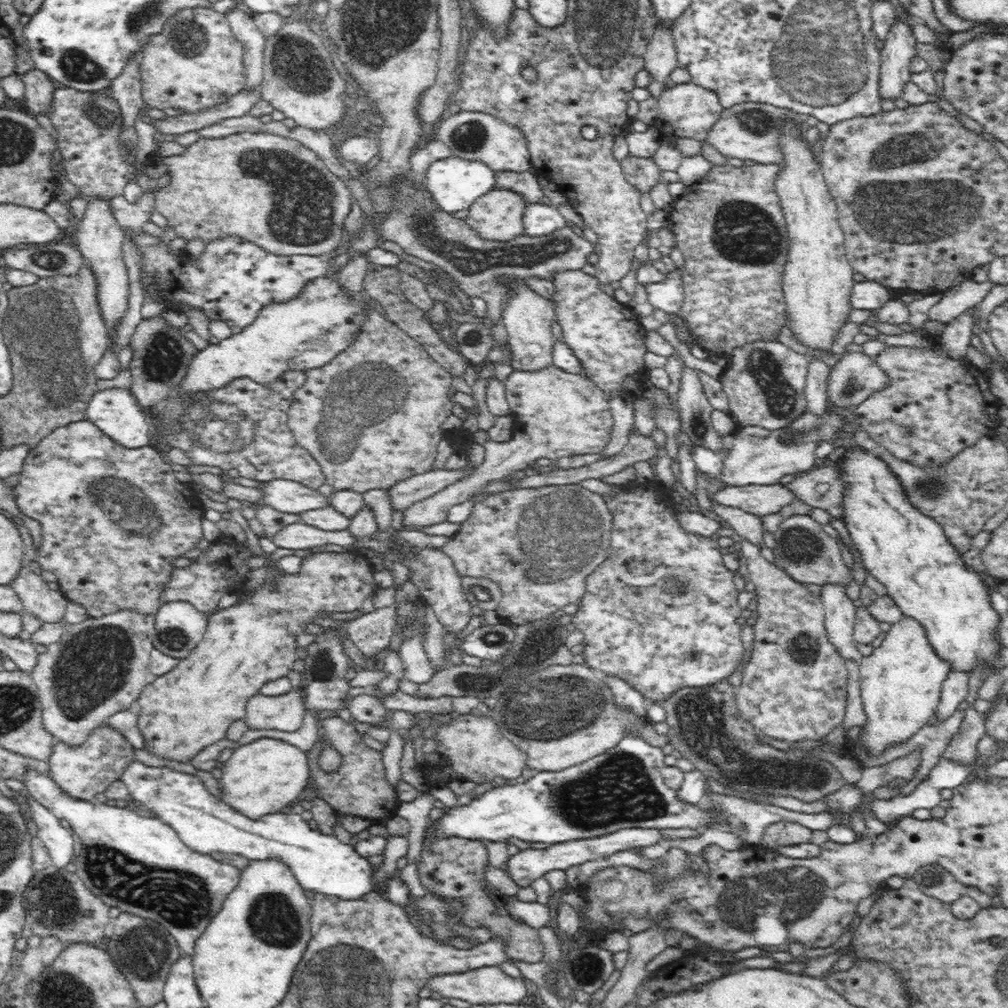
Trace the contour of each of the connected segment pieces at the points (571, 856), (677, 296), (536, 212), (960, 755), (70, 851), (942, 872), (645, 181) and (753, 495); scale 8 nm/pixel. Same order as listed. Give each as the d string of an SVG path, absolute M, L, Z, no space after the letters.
M622 828L616 832L598 836L596 838L582 838L580 840L571 840L568 842L561 842L560 844L552 844L545 849L524 849L518 854L508 856L508 860L504 862L504 872L511 878L511 880L520 888L531 886L537 878L544 877L546 872L550 870L566 870L571 866L578 866L596 858L604 858L620 850L629 850L635 846L652 846L658 844L662 840L669 839L665 837L658 828Z
M673 247L668 261L669 272L665 274L664 280L646 285L650 304L655 309L660 308L664 312L672 312L672 315L679 315L684 298L681 277L684 262L682 253Z
M530 203L523 216L524 234L544 236L566 227L567 221L552 204Z
M968 707L957 733L949 740L941 756L954 762L972 762L976 756L976 744L985 732L984 714Z
M32 799L30 812L39 828L37 836L40 836L46 845L52 864L64 869L67 864L74 862L77 841L67 829L60 825L60 819Z
M924 864L911 878L919 884L922 892L942 902L954 902L961 894L967 894L967 886L941 864Z
M628 156L620 163L627 182L641 192L648 194L655 185L664 182L660 176L661 169L651 158Z
M781 481L771 485L726 486L714 492L713 499L724 506L741 508L745 512L763 517L778 513L781 508L798 498Z

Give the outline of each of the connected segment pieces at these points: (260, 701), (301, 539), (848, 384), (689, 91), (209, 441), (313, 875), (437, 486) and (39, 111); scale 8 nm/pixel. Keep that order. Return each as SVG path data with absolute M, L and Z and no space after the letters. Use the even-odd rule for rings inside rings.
M294 688L276 696L264 696L259 692L248 699L246 710L244 719L248 728L294 732L302 726L304 693Z
M304 523L284 526L274 537L268 538L278 548L288 550L306 550L320 545L338 545L350 547L357 541L348 530L327 532Z
M847 352L841 360L831 366L831 372L827 381L827 398L829 409L842 408L842 406L858 406L862 404L874 392L878 392L888 384L886 371L879 367L875 359L865 353Z
M669 84L658 98L659 111L657 118L662 121L665 136L681 136L695 138L699 141L707 139L710 129L718 122L723 107L717 94L707 88L688 84Z
M286 371L269 385L258 384L252 379L234 379L228 386L214 390L204 398L198 398L192 406L186 406L184 410L183 405L187 399L178 394L176 386L176 389L171 391L165 400L162 400L162 403L146 410L147 417L152 423L158 423L160 428L164 429L162 444L168 444L172 449L180 449L192 461L192 464L216 466L224 472L234 469L238 471L239 476L265 482L274 479L296 481L316 490L327 482L326 477L316 460L296 442L287 422L288 409L294 400L294 392L304 382L305 372L302 371ZM177 411L180 411L180 428L177 428L175 424Z
M131 761L122 773L121 780L126 784L133 801L142 803L145 808L153 812L158 819L171 826L186 847L209 855L211 852L223 852L224 854L242 854L251 860L278 859L288 865L290 871L305 891L312 891L342 900L358 900L375 888L375 872L380 868L373 866L367 858L360 856L356 849L348 844L340 842L334 835L312 830L312 826L304 822L300 815L288 810L280 813L264 815L258 820L252 820L248 816L239 814L230 806L218 800L208 792L206 785L200 778L182 772L177 772L167 767L150 767L139 761Z
M467 466L465 469L448 471L433 470L417 474L409 479L401 480L392 487L384 490L389 497L390 505L394 511L404 511L412 504L432 496L435 492L446 488L448 484L466 474L470 474L474 468Z
M37 69L22 75L22 80L25 83L26 107L36 116L46 115L56 86L50 83L44 72Z

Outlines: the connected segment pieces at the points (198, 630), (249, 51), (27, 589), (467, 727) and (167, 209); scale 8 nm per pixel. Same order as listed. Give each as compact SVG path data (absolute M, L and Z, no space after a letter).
M162 602L154 613L154 649L171 658L184 659L203 639L208 623L208 615L190 602Z
M230 8L223 13L229 21L231 32L244 47L244 67L246 67L245 88L258 88L263 83L263 56L267 38L256 27L253 17L240 8Z
M36 565L23 567L18 578L11 583L11 588L18 594L25 611L39 616L43 622L60 622L69 600L59 591L50 590Z
M459 714L454 726L452 724L440 726L436 736L439 740L438 752L446 756L448 766L426 770L426 776L430 782L442 782L442 780L456 778L456 780L472 780L476 784L482 784L494 776L516 779L526 766L526 753L502 735L494 720L488 715Z
M242 130L224 137L200 137L189 146L186 146L182 154L165 157L163 161L168 170L166 176L167 183L163 184L162 187L158 189L158 192L155 192L156 211L168 220L168 224L170 224L176 235L185 239L186 242L199 238L207 245L210 241L215 241L218 238L239 236L278 256L320 256L326 253L334 254L344 241L344 220L346 220L351 210L353 196L346 184L343 184L342 180L339 180L339 178L326 167L326 163L319 157L319 154L316 154L316 151L310 147L306 148L306 146L298 140L278 136L271 132L264 132L263 130L256 132Z

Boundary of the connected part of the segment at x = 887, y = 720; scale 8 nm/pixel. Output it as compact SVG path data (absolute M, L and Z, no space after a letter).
M904 617L891 625L881 646L878 646L870 656L862 658L859 665L859 688L862 708L866 715L866 721L860 726L859 731L860 748L869 757L877 757L887 748L906 742L923 726L928 725L940 702L942 683L945 682L952 666L937 656L926 638L924 627L910 617Z

